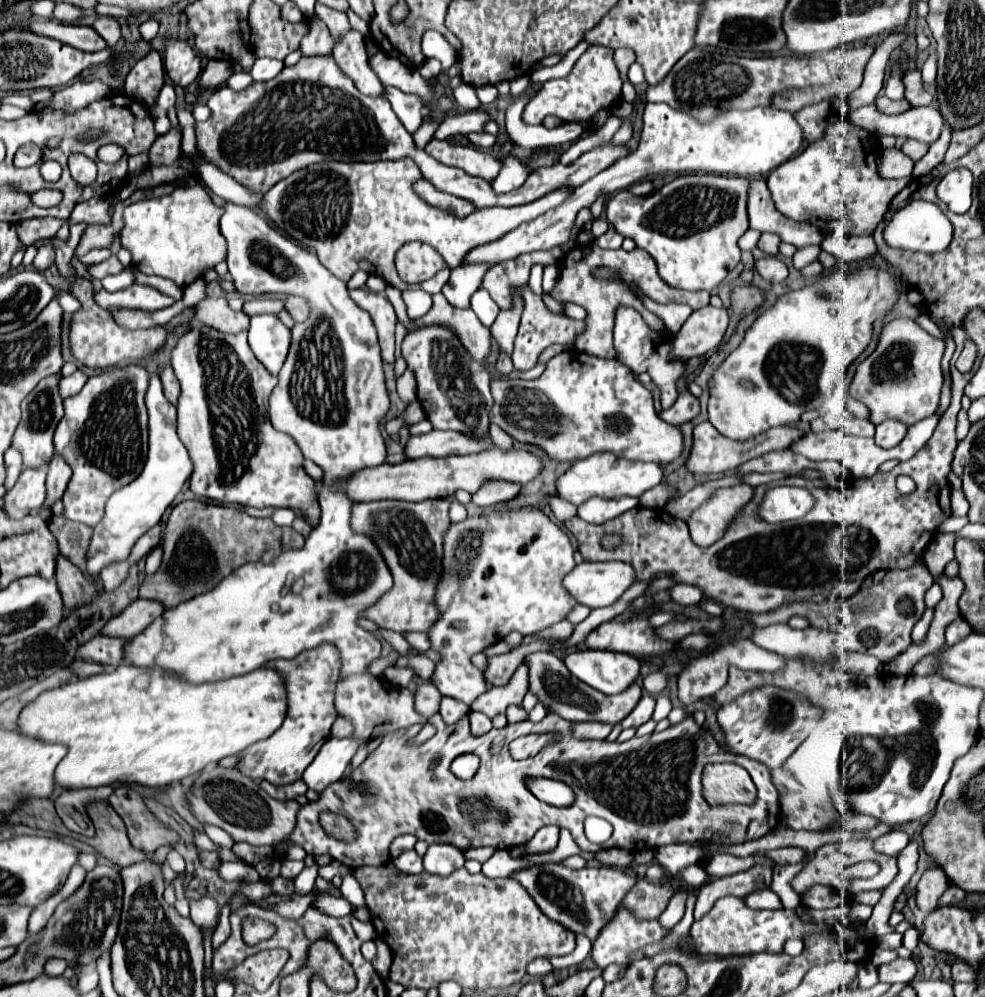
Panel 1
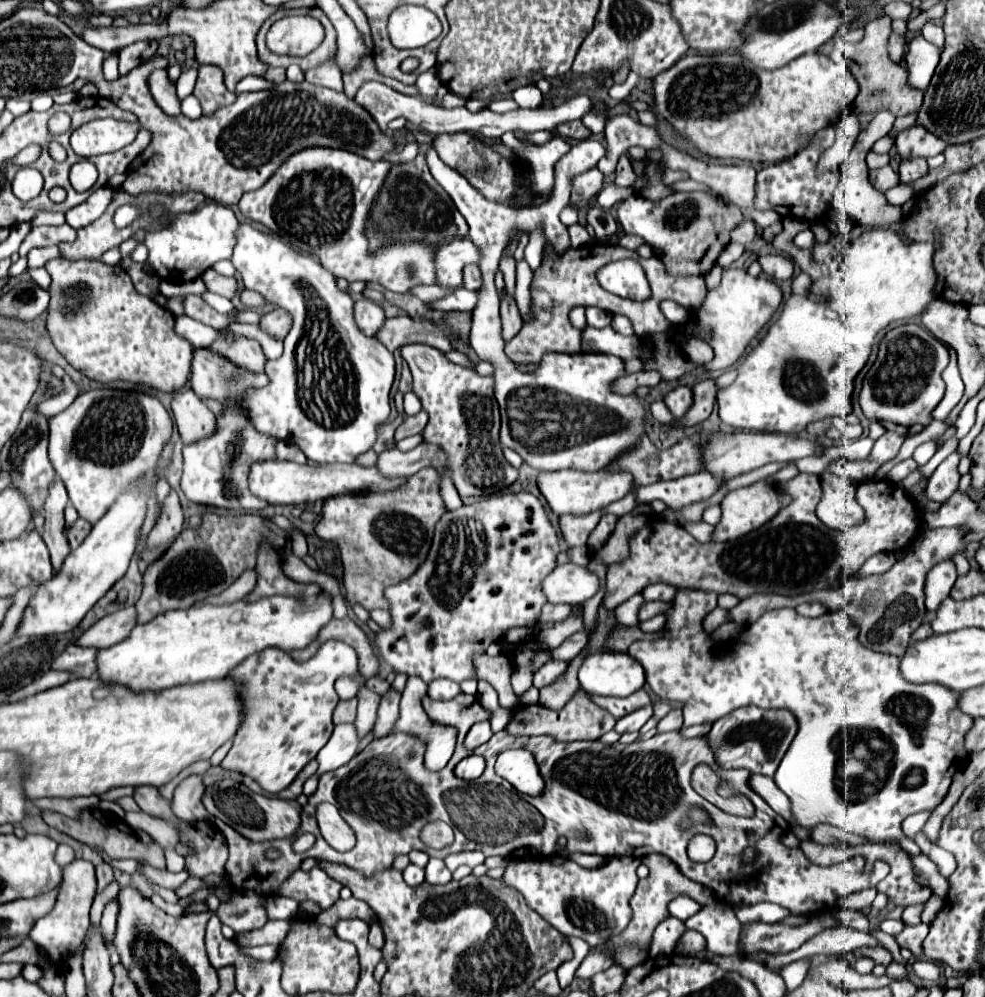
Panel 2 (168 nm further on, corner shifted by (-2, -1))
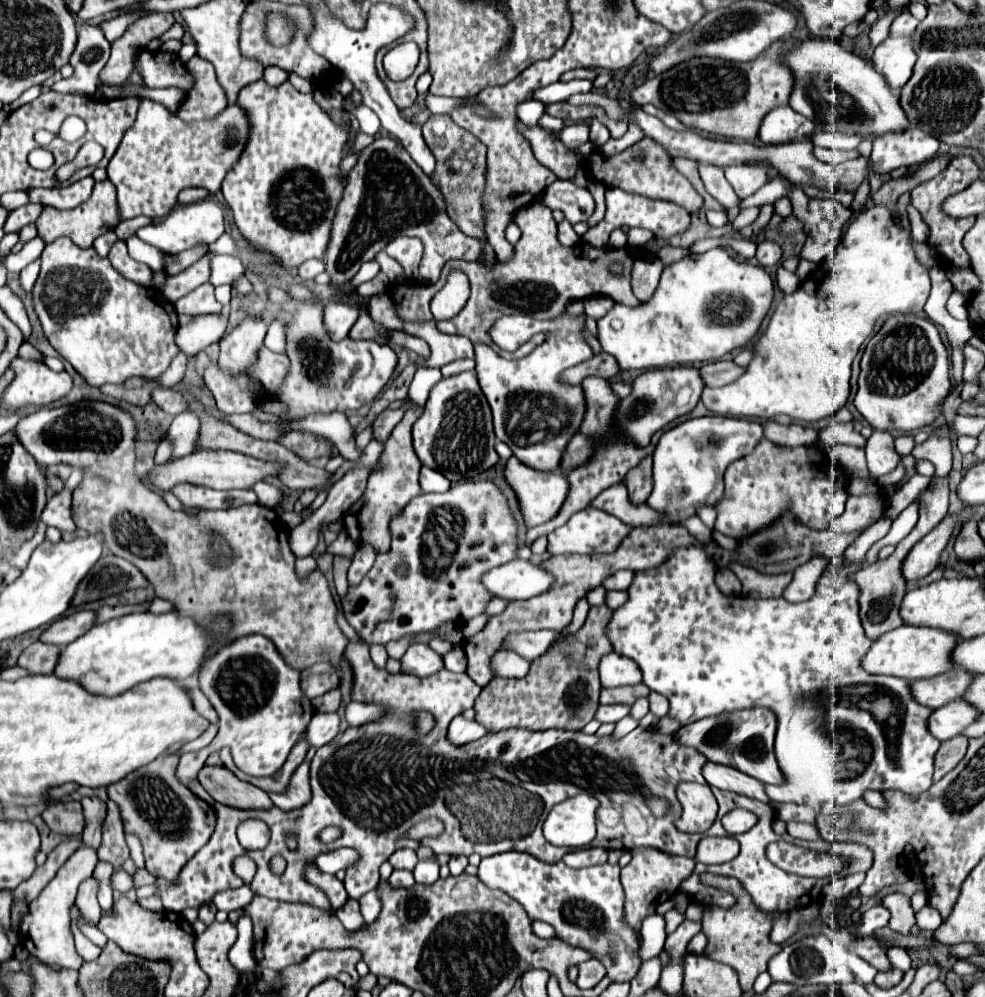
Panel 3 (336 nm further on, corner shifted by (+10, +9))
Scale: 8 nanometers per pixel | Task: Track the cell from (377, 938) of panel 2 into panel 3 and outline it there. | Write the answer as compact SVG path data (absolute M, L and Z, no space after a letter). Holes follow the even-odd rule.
M369 891L359 899L359 907L361 907L361 915L365 919L365 923L373 923L381 911L381 903L377 897L377 891Z

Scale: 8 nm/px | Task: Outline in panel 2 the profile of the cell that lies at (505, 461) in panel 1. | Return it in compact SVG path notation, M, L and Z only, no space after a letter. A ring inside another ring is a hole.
M261 461L253 463L249 471L249 491L251 495L265 499L271 505L303 505L315 503L341 493L361 493L361 491L387 491L399 487L405 479L385 479L375 467L361 465L299 465L289 461Z

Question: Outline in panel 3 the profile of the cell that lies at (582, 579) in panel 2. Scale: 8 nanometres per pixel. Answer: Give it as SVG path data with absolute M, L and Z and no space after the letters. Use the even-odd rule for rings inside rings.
M509 561L483 575L483 585L503 599L529 599L553 587L553 575L531 561Z

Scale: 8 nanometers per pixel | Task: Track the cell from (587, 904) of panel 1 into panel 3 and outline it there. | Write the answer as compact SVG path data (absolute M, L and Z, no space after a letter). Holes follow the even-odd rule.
M509 851L509 853L499 853L499 855L481 859L477 877L487 887L501 889L509 897L517 899L533 921L545 921L545 923L553 925L559 939L567 941L569 945L593 951L593 957L605 965L607 977L611 981L631 981L641 967L641 959L637 955L641 937L633 935L633 931L627 929L627 925L623 923L623 887L619 883L619 871L621 871L621 867L611 865L611 863L573 869L573 867L567 867L563 861L545 863L545 861L535 859L529 853Z

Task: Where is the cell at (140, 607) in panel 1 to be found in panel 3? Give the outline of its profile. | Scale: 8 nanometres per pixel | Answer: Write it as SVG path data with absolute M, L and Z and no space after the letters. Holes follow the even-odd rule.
M77 611L73 615L67 615L63 619L57 619L43 635L41 641L43 643L53 643L59 647L69 645L71 641L75 641L77 637L85 635L91 627L95 627L95 611Z

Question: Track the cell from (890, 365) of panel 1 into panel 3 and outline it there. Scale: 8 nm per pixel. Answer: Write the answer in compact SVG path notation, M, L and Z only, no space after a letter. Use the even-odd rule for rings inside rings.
M891 315L865 347L861 359L859 389L853 403L873 429L891 433L911 433L935 421L941 409L939 401L949 393L949 389L949 355L937 327L929 319L921 319L917 315Z

